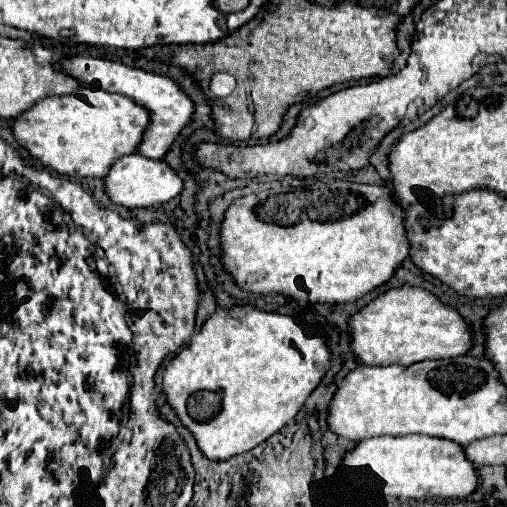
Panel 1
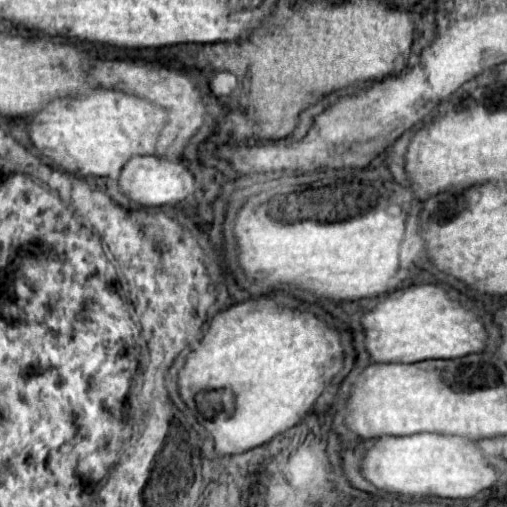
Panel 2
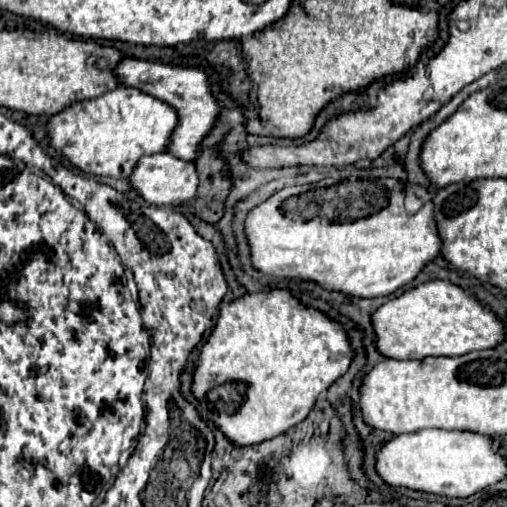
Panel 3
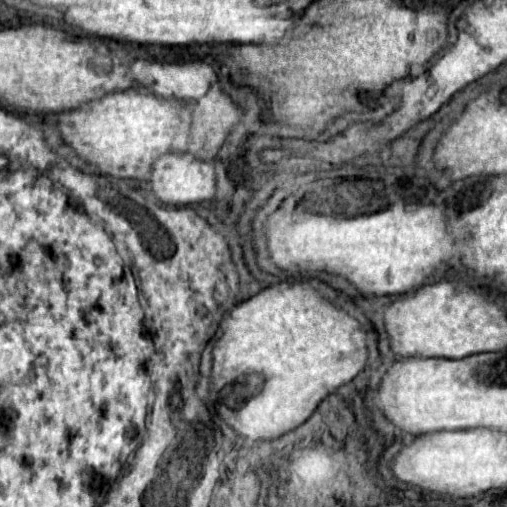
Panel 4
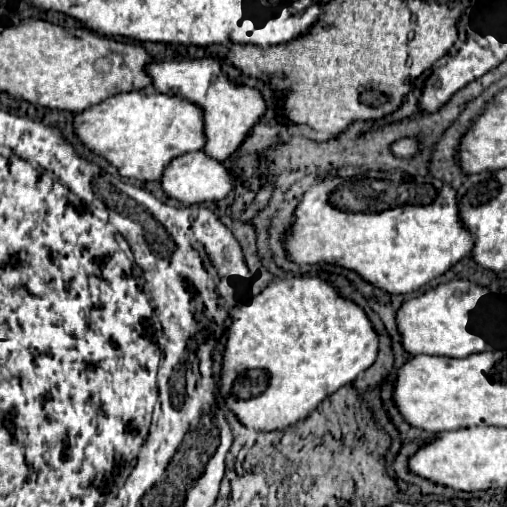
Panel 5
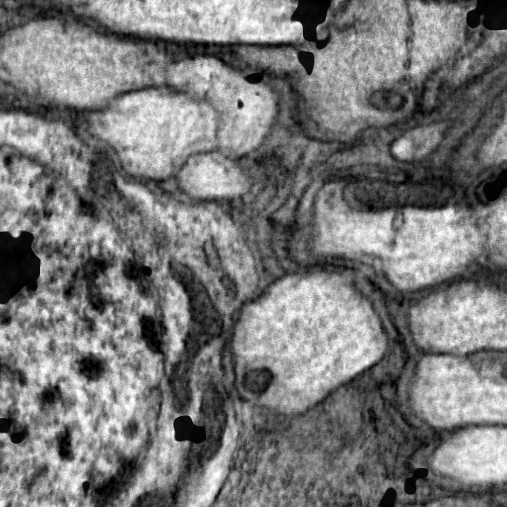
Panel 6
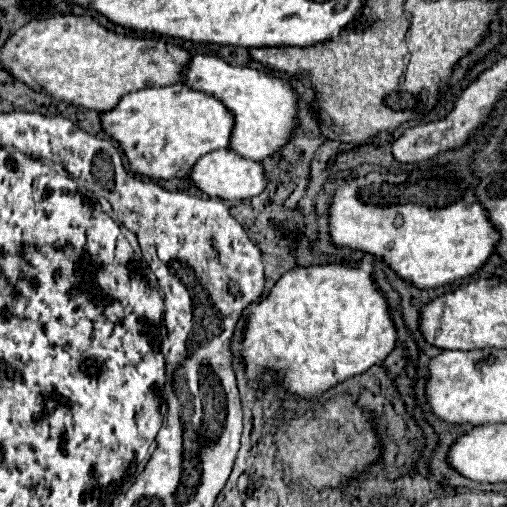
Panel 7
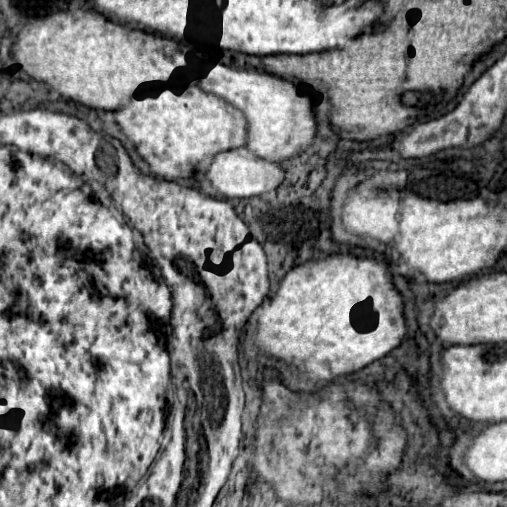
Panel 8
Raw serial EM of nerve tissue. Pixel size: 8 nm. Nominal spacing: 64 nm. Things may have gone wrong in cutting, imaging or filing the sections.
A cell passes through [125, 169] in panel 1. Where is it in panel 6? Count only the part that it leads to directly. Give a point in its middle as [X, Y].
[209, 176]

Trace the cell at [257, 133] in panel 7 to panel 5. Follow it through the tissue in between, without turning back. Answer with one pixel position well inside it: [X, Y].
[231, 110]

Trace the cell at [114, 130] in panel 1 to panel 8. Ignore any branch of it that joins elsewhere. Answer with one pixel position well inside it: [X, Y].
[177, 132]

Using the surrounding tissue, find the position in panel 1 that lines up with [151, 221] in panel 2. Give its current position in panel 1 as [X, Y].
[151, 221]

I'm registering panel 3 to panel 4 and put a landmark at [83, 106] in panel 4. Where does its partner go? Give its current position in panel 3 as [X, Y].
[87, 106]

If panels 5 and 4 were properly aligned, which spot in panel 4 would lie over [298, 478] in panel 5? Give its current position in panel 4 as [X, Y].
[298, 478]

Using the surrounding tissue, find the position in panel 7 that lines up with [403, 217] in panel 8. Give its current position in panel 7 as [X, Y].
[402, 222]

